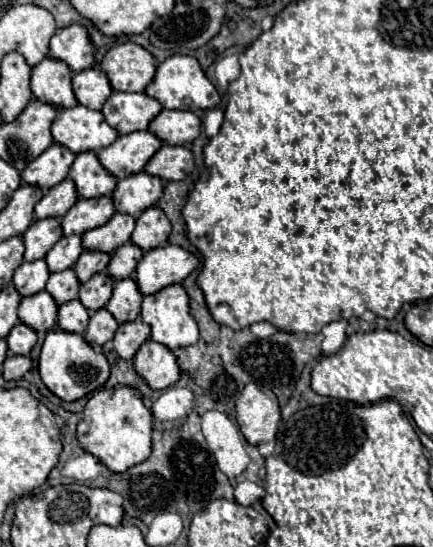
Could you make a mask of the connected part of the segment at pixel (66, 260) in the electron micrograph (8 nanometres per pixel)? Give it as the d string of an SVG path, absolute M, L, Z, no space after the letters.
M62 236L52 250L46 254L46 264L50 268L50 272L60 272L66 268L72 268L78 260L78 256L82 254L82 236Z

